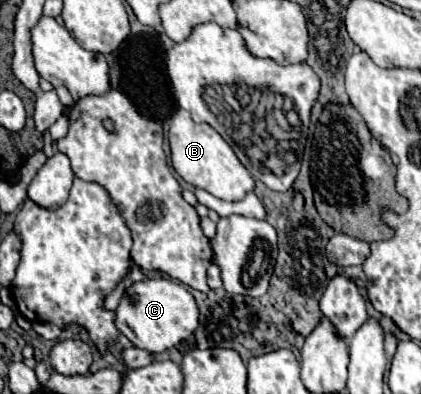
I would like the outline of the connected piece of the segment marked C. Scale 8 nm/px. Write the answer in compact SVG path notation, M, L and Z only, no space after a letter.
M149 277L127 287L115 311L115 327L125 333L135 347L151 353L163 353L165 349L175 347L187 339L197 325L199 309L193 295L187 291L187 287L163 277Z

